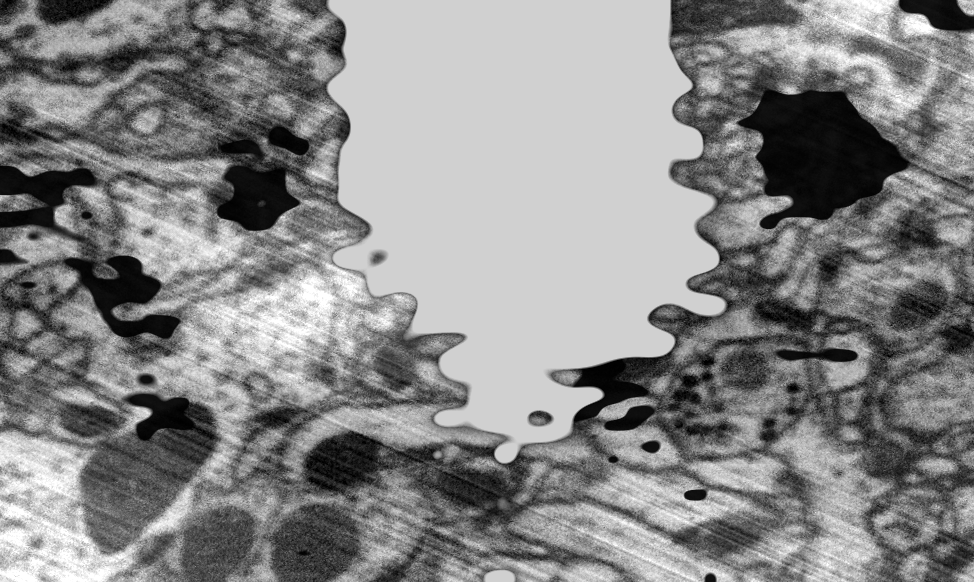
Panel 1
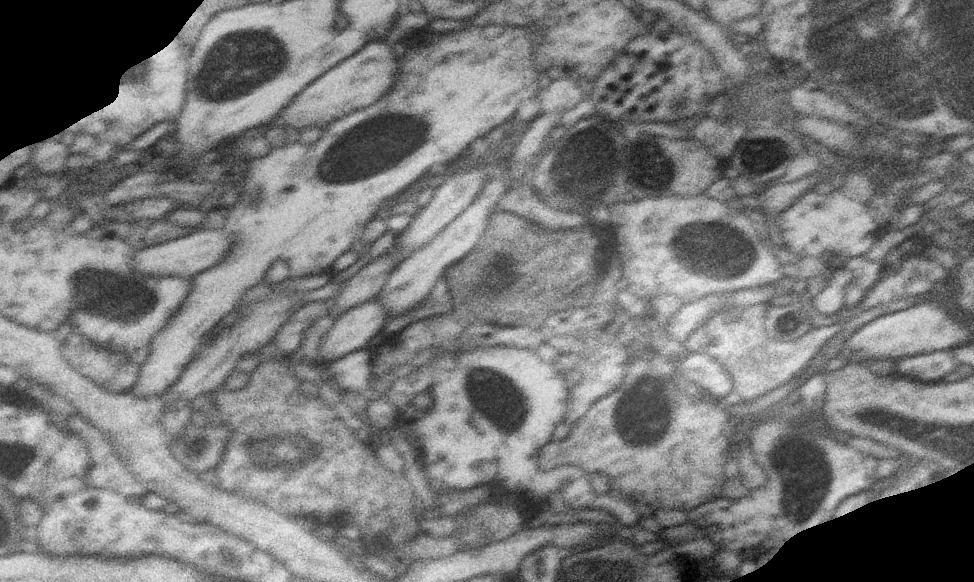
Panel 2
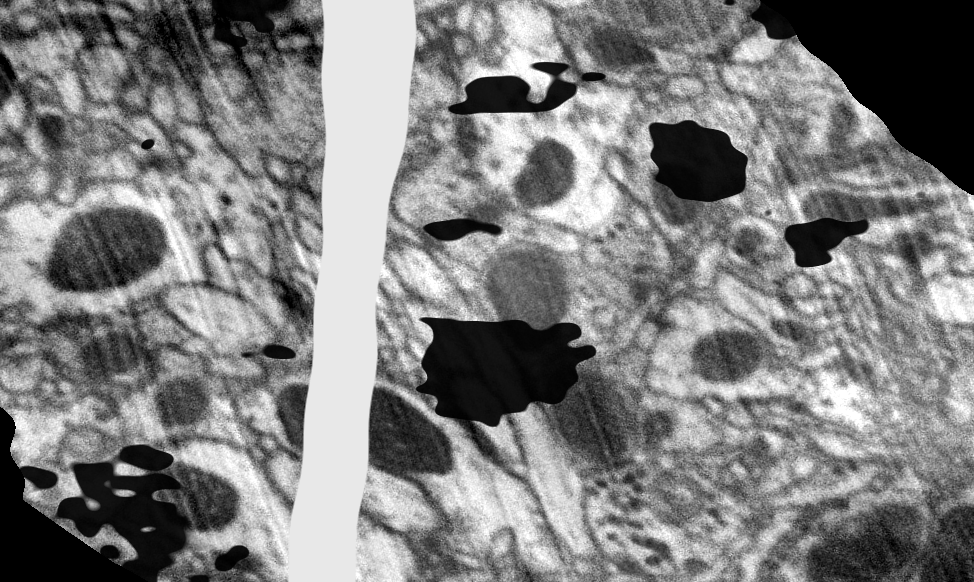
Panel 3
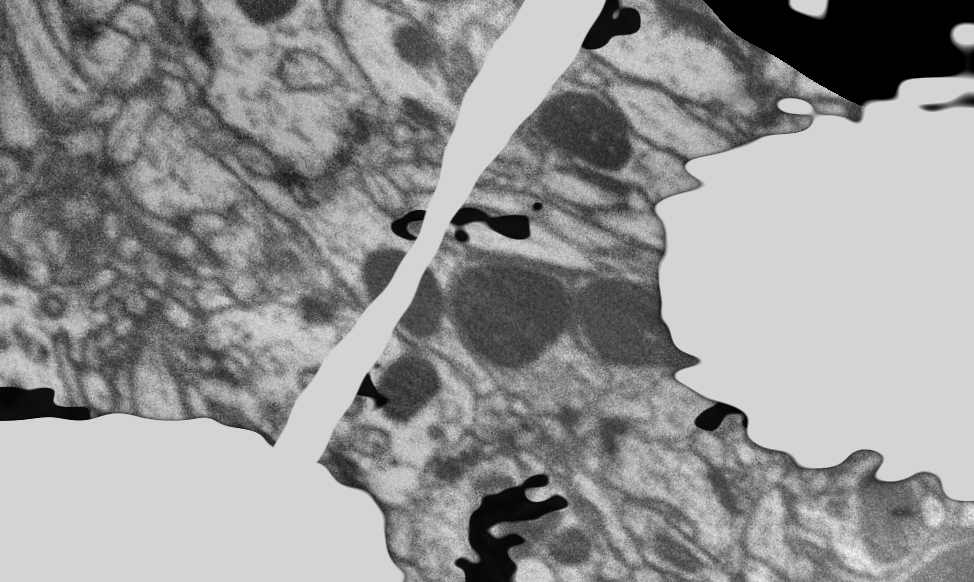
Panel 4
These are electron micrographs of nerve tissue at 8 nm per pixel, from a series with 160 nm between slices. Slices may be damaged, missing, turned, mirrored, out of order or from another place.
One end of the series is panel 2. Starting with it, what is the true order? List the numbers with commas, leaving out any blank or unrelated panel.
2, 3, 4, 1

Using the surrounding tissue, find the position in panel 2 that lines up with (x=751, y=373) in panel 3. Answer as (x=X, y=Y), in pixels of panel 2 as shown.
(x=740, y=234)

